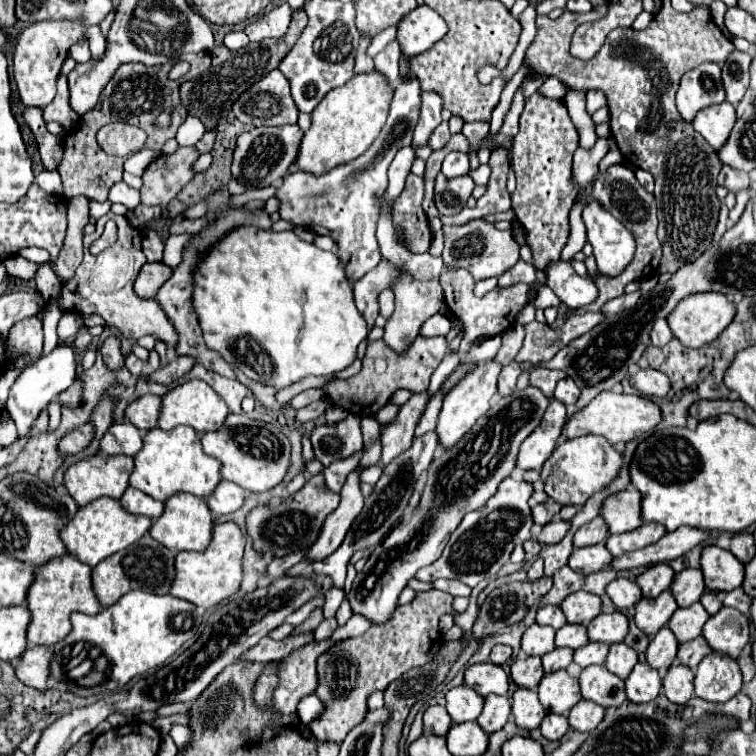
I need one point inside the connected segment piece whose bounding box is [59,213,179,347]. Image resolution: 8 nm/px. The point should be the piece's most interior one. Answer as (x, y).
(118, 304)

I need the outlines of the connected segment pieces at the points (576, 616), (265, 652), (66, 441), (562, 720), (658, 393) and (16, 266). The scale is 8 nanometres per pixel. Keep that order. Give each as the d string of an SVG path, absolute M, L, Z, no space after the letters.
M573 593L561 603L561 609L567 617L567 623L587 625L601 613L601 599L593 593Z
M299 633L299 635L291 635L283 641L273 641L269 637L265 637L263 641L259 641L259 645L251 647L251 651L247 651L241 661L253 661L253 663L267 663L273 659L285 659L287 655L291 655L295 649L305 647L313 641L313 633Z
M91 423L81 425L79 429L71 431L67 437L61 439L59 451L65 453L65 455L77 455L77 453L81 453L83 449L87 449L91 445L93 435L95 435L95 427Z
M549 713L541 723L541 733L547 741L559 741L567 733L567 729L569 729L567 717L555 713Z
M639 369L635 375L631 375L631 387L647 397L665 397L671 389L671 383L669 377L661 371Z
M15 255L15 257L11 257L11 259L3 261L3 263L5 263L7 273L11 277L19 277L19 279L27 279L27 281L33 279L35 277L35 271L39 269L37 263L31 263L31 261L27 261L27 259L19 257L19 255Z

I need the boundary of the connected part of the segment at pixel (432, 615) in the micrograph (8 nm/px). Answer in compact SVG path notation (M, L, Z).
M427 591L417 593L417 597L401 605L395 611L395 617L387 625L373 625L363 635L341 641L333 645L327 653L317 659L317 695L325 701L325 713L309 725L311 733L319 741L343 743L347 733L359 725L367 715L367 697L373 691L387 689L387 685L399 679L411 667L421 667L431 661L433 653L441 647L439 633L439 617L441 615L457 615L453 609L453 597L443 591Z

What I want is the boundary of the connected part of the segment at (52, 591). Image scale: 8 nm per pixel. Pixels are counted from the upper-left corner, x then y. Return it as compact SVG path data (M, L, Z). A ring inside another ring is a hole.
M63 555L63 557L57 557L55 561L49 561L43 567L37 567L37 577L27 593L27 607L31 609L31 615L33 615L27 631L29 645L51 647L63 641L71 633L69 615L73 611L79 611L85 615L95 615L101 611L101 605L91 585L91 567L81 563L73 555Z

